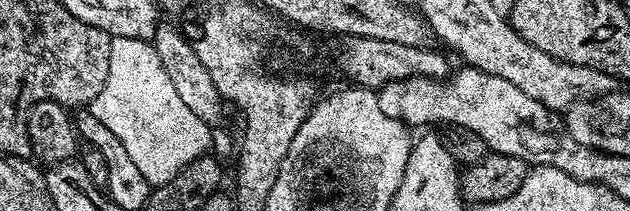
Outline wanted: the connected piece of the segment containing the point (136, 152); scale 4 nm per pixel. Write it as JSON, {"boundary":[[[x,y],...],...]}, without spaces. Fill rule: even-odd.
{"boundary":[[[142,38],[112,40],[110,72],[106,72],[106,84],[94,96],[90,109],[95,118],[122,140],[122,148],[126,148],[130,160],[134,160],[138,172],[146,176],[151,187],[166,184],[210,145],[210,138],[204,134],[210,128],[209,123],[182,104],[178,92],[174,92],[174,84],[170,84],[170,76],[166,76],[166,68],[162,68],[155,45]]]}

